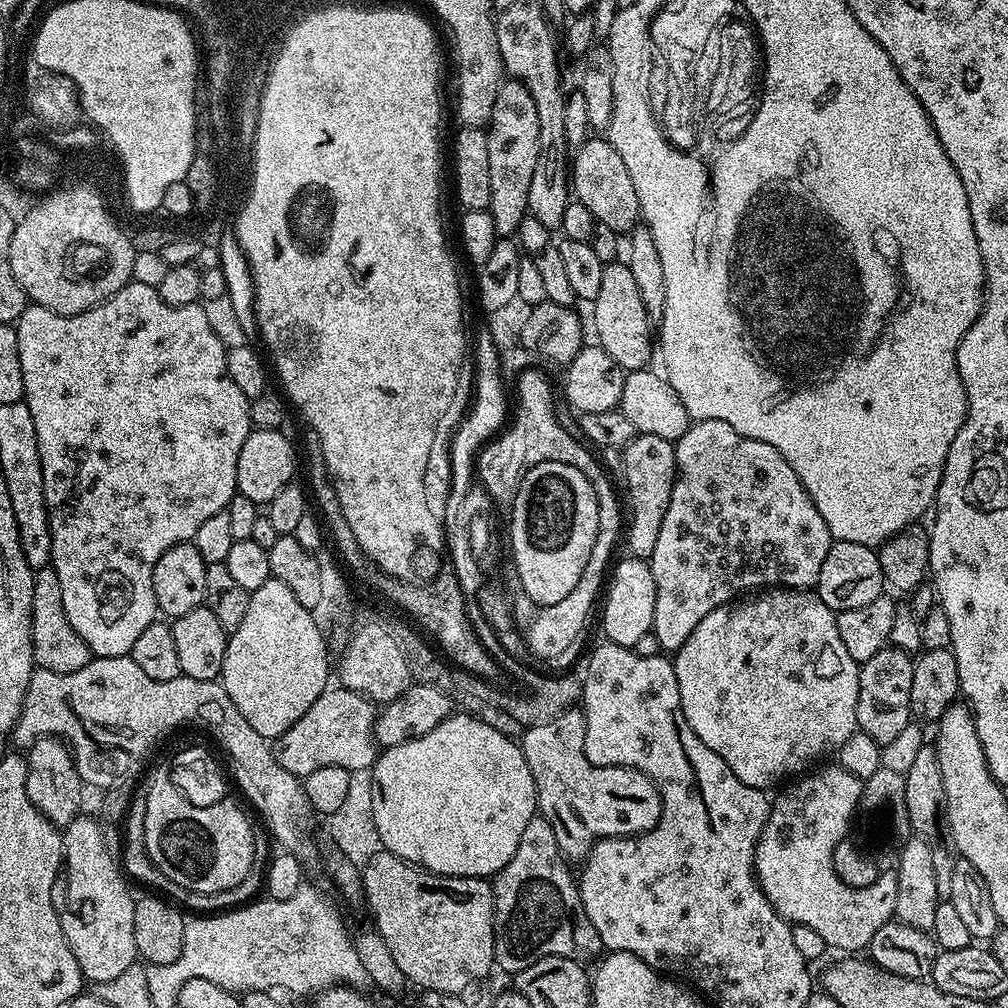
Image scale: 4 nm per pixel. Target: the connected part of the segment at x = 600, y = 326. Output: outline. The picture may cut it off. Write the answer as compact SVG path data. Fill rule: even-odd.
M605 264L604 269L602 270L602 287L598 290L598 298L591 305L592 308L592 320L596 323L596 336L598 339L599 347L606 350L606 354L610 354L610 358L614 358L614 362L618 362L618 366L623 368L625 373L637 372L640 368L647 368L653 362L652 352L654 356L654 324L653 321L648 319L648 311L646 306L642 304L642 294L638 294L638 286L634 282L634 274L630 274L627 264Z

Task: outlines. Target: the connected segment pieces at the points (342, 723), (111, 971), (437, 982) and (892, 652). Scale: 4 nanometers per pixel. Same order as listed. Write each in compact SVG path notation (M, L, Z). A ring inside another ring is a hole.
M329 686L286 734L276 737L272 753L282 770L290 770L290 774L301 778L314 774L314 770L322 766L342 766L347 772L366 770L375 764L378 755L374 731L377 715L377 705L362 694L349 688Z
M81 814L75 816L68 824L63 825L64 863L62 865L62 888L64 884L64 904L59 909L60 925L64 931L66 942L78 958L80 973L85 981L98 985L118 978L131 964L137 963L138 957L134 946L134 910L136 900L128 889L129 881L122 871L121 865L112 857L113 849L106 842L100 829L100 821L95 815Z
M383 850L376 852L374 858L370 858L362 866L363 877L363 903L368 903L372 911L372 920L375 931L384 939L384 945L394 956L394 962L398 962L398 970L402 970L405 981L409 985L417 984L420 990L430 992L455 992L460 994L460 984L466 984L470 989L477 980L484 980L491 972L494 972L496 963L496 951L494 950L494 922L492 921L492 885L487 879L479 876L438 876L435 872L426 872L423 868L417 868L415 864L398 858L393 852Z
M889 646L874 654L872 659L862 664L859 674L858 702L856 703L856 724L862 731L883 746L898 737L912 715L909 710L914 662L911 655L899 648Z

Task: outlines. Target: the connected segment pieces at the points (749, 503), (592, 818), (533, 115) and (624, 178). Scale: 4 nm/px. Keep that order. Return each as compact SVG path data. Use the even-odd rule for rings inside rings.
M723 418L697 420L700 420L697 424L696 421L689 423L686 434L682 434L682 438L675 441L676 481L670 494L670 506L666 506L666 518L662 518L662 530L658 530L658 543L654 546L650 557L654 574L654 590L656 591L651 632L657 636L661 649L668 654L675 654L684 645L686 638L690 638L690 634L694 634L694 626L698 626L698 622L702 622L702 618L706 618L706 614L710 614L710 610L728 603L729 600L737 599L749 590L764 590L769 586L801 590L815 589L818 574L822 570L822 561L825 560L833 542L830 530L826 530L826 522L822 522L822 514L818 514L818 506L814 506L814 502L802 486L798 474L794 474L794 470L788 465L786 458L782 458L782 454L778 454L778 450L774 450L774 446L770 446L767 439L755 440L752 436L743 436L739 427L729 426Z
M579 707L567 708L558 718L523 729L522 747L530 774L534 774L539 815L550 822L560 851L569 861L583 861L597 840L631 833L632 826L638 826L639 833L648 832L660 821L660 791L646 773L633 768L598 768L586 758L586 718Z
M508 78L501 83L498 98L494 102L492 122L487 133L490 150L490 202L486 211L494 218L494 230L497 237L512 238L519 233L520 223L528 215L530 181L534 178L534 170L538 170L538 158L540 157L538 106L534 106L534 98L530 90L526 90L526 86L520 81Z
M588 138L575 149L570 164L570 188L575 199L596 219L597 224L610 226L610 230L628 234L641 223L638 194L634 194L634 182L630 182L630 170L622 163L618 150L606 138Z

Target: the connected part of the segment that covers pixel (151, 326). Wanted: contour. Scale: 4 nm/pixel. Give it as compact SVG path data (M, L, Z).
M129 282L108 300L73 316L63 316L54 310L46 310L40 304L29 303L14 325L18 334L18 358L22 362L23 401L34 417L34 431L38 433L38 458L42 462L42 482L52 539L50 566L54 574L58 574L66 618L70 618L70 626L78 630L78 638L86 642L93 657L129 655L142 630L157 619L152 571L158 558L174 546L195 541L198 526L227 509L232 497L237 495L238 454L242 454L242 442L246 442L248 433L253 431L250 401L238 386L234 386L234 378L230 378L228 373L228 348L220 341L203 307L200 304L166 306L151 283L136 283Z

